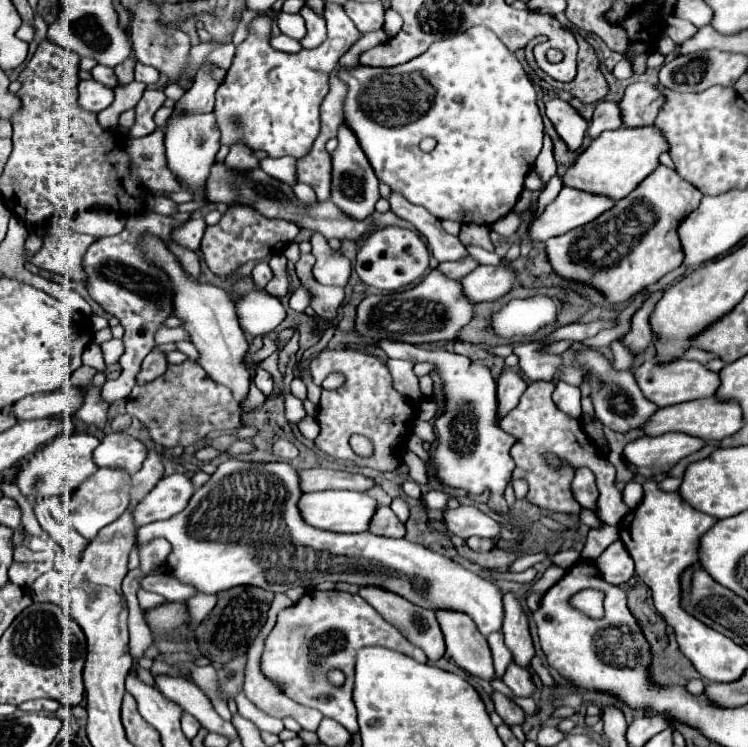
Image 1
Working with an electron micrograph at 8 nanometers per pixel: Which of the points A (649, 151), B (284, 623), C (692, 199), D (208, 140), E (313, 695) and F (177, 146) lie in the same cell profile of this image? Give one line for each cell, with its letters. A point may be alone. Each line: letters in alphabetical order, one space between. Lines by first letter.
A
B E
C
D F

